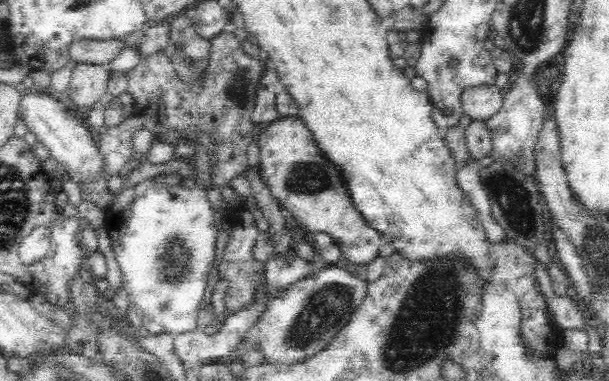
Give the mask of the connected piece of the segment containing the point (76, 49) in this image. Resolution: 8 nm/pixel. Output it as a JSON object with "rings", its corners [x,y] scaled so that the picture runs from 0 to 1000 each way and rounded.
{"rings":[[[138,102],[117,121],[115,142],[120,168],[169,176],[172,168],[182,171],[204,129],[207,113],[197,102],[177,108]]]}

